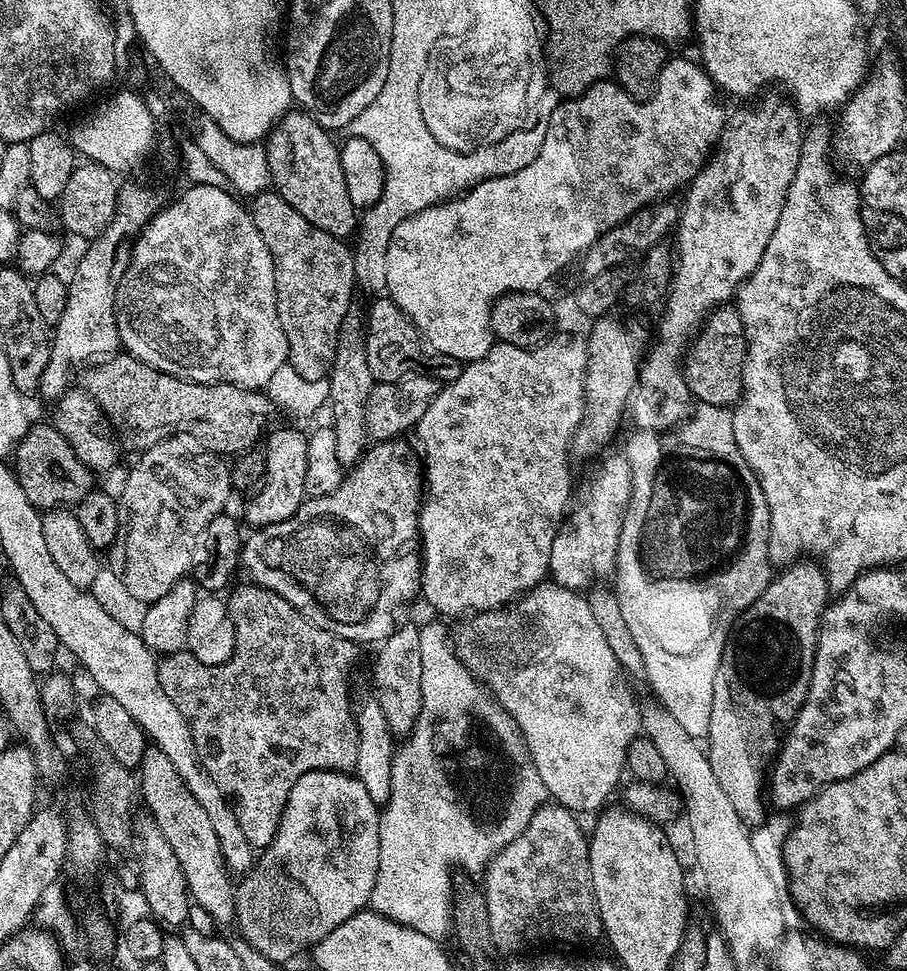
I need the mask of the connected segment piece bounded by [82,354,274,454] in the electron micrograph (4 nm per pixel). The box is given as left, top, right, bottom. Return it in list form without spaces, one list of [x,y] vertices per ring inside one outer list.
[[[127,354],[113,355],[92,367],[87,369],[89,372],[84,376],[83,391],[94,398],[103,419],[110,424],[112,420],[113,426],[121,428],[128,436],[168,438],[173,434],[180,434],[176,432],[193,432],[209,452],[239,454],[257,447],[256,439],[265,435],[269,427],[268,419],[274,412],[274,405],[267,391],[242,388],[238,384],[195,384],[193,380],[180,380],[162,370],[154,370],[154,366],[146,366],[146,362]]]

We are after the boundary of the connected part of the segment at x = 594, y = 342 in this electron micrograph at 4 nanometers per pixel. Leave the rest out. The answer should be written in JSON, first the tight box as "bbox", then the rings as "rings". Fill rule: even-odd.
{"bbox":[571,314,650,460],"rings":[[[609,314],[593,319],[592,329],[586,332],[588,342],[588,361],[586,362],[586,382],[584,383],[584,417],[576,427],[572,436],[571,455],[580,460],[588,460],[591,456],[599,457],[604,447],[616,436],[620,423],[625,423],[628,411],[628,400],[636,385],[640,373],[640,361],[650,347],[650,328],[640,320],[619,320],[616,314]]]}

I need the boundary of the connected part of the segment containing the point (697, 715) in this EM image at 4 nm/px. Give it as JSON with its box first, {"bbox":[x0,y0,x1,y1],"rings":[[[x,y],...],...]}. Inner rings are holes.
{"bbox":[612,404,774,738],"rings":[[[700,404],[675,430],[668,430],[663,434],[653,432],[651,429],[635,431],[622,454],[627,458],[627,464],[630,466],[631,496],[618,534],[612,589],[618,598],[618,606],[622,606],[626,626],[629,627],[630,632],[636,632],[634,642],[638,642],[638,650],[642,650],[642,662],[646,662],[648,671],[646,680],[647,683],[652,683],[652,692],[660,699],[657,700],[659,707],[674,714],[674,719],[682,725],[682,730],[686,730],[686,734],[704,738],[710,730],[710,702],[714,702],[714,674],[718,674],[718,662],[722,658],[724,643],[728,641],[728,634],[732,630],[732,625],[736,623],[737,616],[758,599],[762,594],[760,588],[766,590],[774,575],[772,561],[764,564],[764,528],[770,528],[770,512],[764,512],[764,503],[766,503],[764,491],[758,478],[750,470],[746,458],[742,458],[742,450],[738,450],[738,442],[734,442],[732,412],[726,408]],[[679,448],[685,448],[688,451],[685,453],[688,454],[703,454],[708,458],[723,460],[740,476],[741,482],[752,490],[752,535],[748,539],[748,548],[744,549],[739,563],[729,569],[724,576],[717,576],[716,579],[702,584],[650,582],[644,577],[644,572],[641,572],[636,558],[638,543],[644,544],[647,540],[647,525],[651,517],[650,497],[657,474],[666,458],[676,454],[671,452],[676,452]]]}

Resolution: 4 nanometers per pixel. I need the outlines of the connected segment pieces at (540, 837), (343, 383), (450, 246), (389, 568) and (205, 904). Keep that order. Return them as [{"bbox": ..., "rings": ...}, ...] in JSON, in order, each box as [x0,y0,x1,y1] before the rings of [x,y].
[{"bbox":[482,802,604,954],"rings":[[[545,802],[541,804],[538,811],[532,815],[530,822],[526,826],[526,830],[522,830],[520,834],[502,851],[492,858],[488,867],[482,873],[482,891],[484,893],[484,901],[486,902],[486,910],[490,922],[490,934],[492,941],[496,944],[497,953],[512,952],[508,954],[516,954],[519,948],[524,948],[527,944],[536,944],[539,940],[557,940],[560,944],[588,944],[591,940],[601,939],[604,927],[600,921],[600,915],[596,909],[596,899],[594,898],[594,890],[592,889],[592,879],[590,878],[590,862],[588,861],[588,842],[589,837],[580,829],[577,817],[569,808],[563,808],[562,805],[555,802]]]},{"bbox":[327,306,378,466],"rings":[[[353,306],[349,308],[346,318],[340,327],[340,337],[336,343],[336,353],[332,369],[329,370],[329,396],[327,407],[332,408],[333,420],[330,426],[334,430],[334,438],[338,438],[338,462],[345,466],[355,465],[364,455],[370,444],[368,427],[366,426],[366,398],[370,398],[370,390],[378,383],[370,370],[370,362],[366,358],[364,345],[365,317],[361,309]]]},{"bbox":[386,55,726,362],"rings":[[[673,55],[664,65],[662,74],[656,83],[656,91],[647,100],[634,100],[624,93],[623,88],[611,79],[605,78],[598,84],[591,84],[585,92],[579,96],[564,99],[557,104],[552,117],[549,118],[544,128],[544,141],[538,150],[538,158],[529,164],[521,163],[520,169],[514,174],[506,174],[498,178],[490,178],[481,184],[473,184],[463,194],[455,198],[445,199],[443,202],[427,205],[421,212],[414,212],[390,234],[390,242],[386,250],[386,292],[396,303],[408,319],[412,321],[412,327],[428,339],[427,347],[433,352],[441,352],[461,362],[471,362],[482,358],[492,348],[494,343],[491,330],[491,308],[499,296],[505,296],[508,292],[535,292],[543,289],[547,280],[552,280],[572,259],[580,258],[601,233],[618,226],[626,219],[630,219],[636,211],[655,205],[661,198],[668,198],[671,192],[676,192],[691,184],[692,180],[704,169],[715,147],[720,142],[720,135],[726,123],[726,111],[716,101],[718,89],[712,83],[708,73],[695,59],[687,60],[684,56]]]},{"bbox":[239,485,420,646],"rings":[[[339,485],[334,494],[305,499],[286,522],[249,531],[242,540],[239,567],[248,571],[251,583],[286,598],[314,626],[353,640],[357,646],[376,646],[396,631],[396,611],[415,596],[417,599],[420,592],[420,526],[412,528],[412,518],[386,518],[396,520],[396,524],[386,522],[382,528],[376,526],[374,536],[365,535],[342,516],[342,490]]]},{"bbox":[138,746,236,925],"rings":[[[150,746],[144,752],[138,769],[138,783],[143,807],[148,807],[145,809],[156,819],[162,834],[166,834],[174,854],[178,854],[182,874],[188,883],[189,897],[202,906],[202,910],[208,911],[216,919],[217,925],[231,925],[236,919],[236,889],[218,846],[218,834],[214,834],[214,825],[206,815],[206,810],[202,810],[198,798],[190,794],[174,762],[170,762],[170,758],[166,758],[166,754],[162,754],[162,750],[155,746]]]}]

